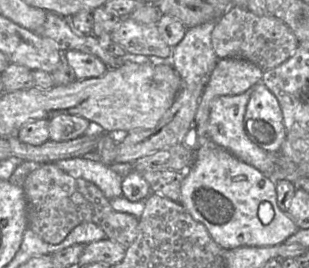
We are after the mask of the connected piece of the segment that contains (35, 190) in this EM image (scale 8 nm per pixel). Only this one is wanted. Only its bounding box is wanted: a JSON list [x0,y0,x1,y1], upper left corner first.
[23,163,139,248]

